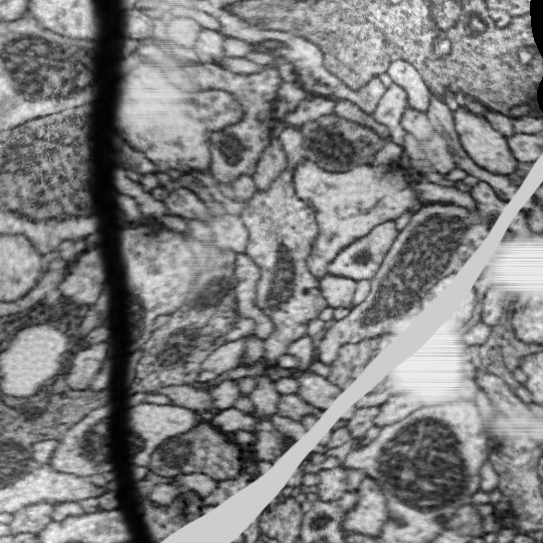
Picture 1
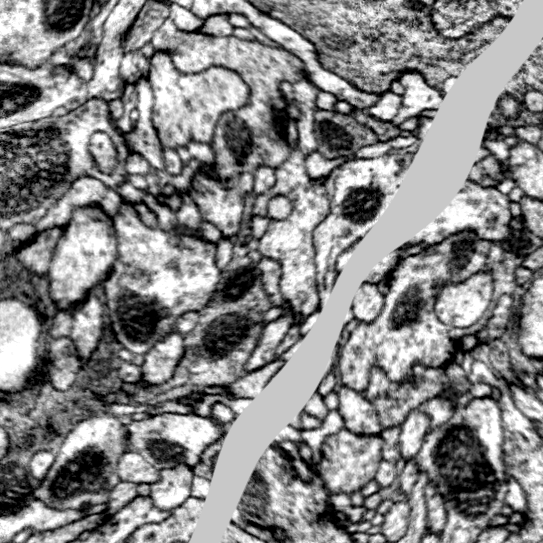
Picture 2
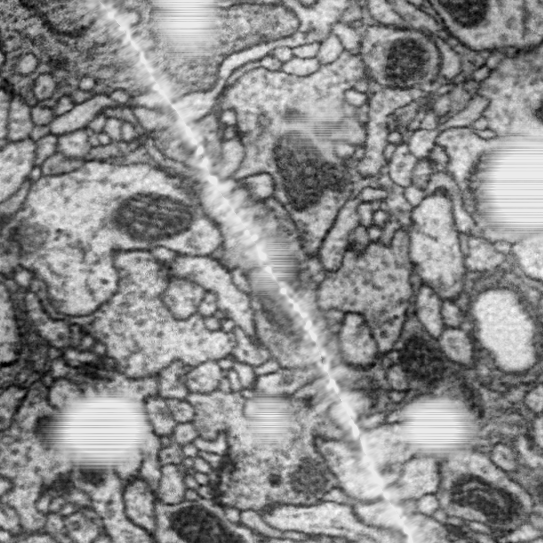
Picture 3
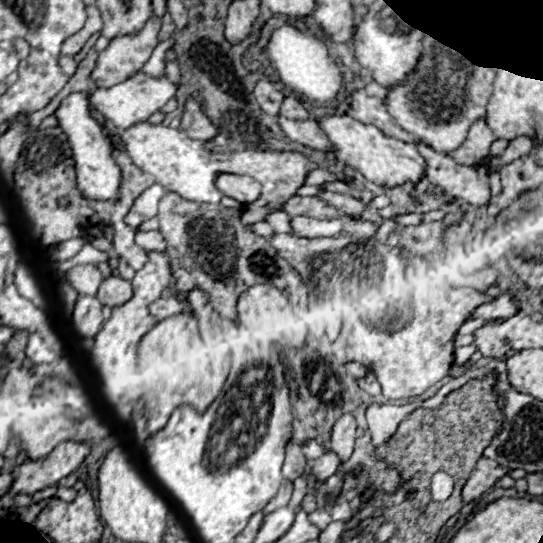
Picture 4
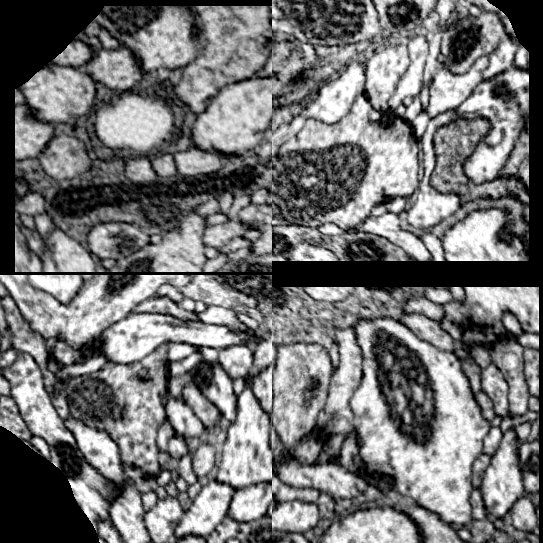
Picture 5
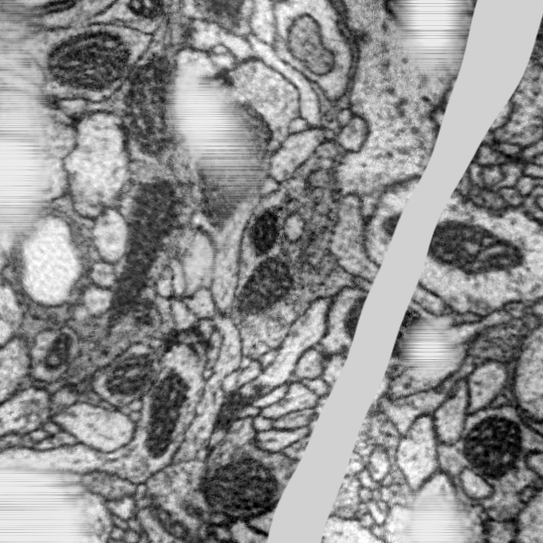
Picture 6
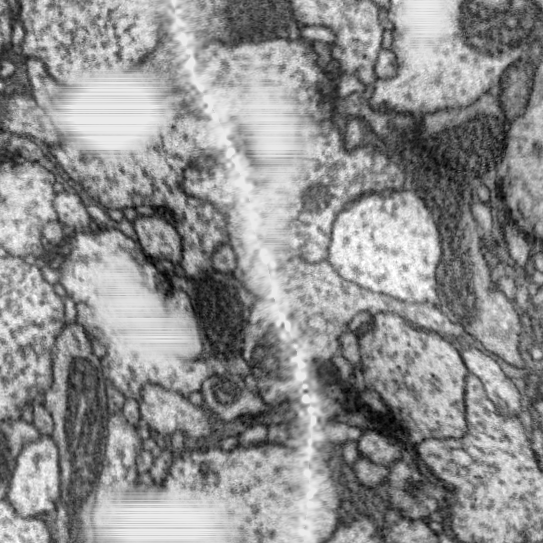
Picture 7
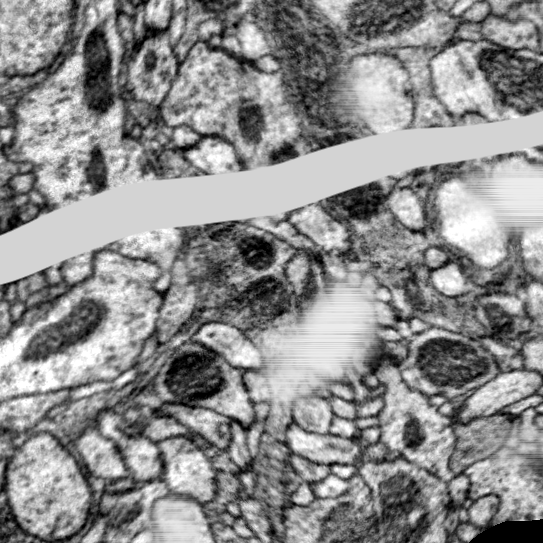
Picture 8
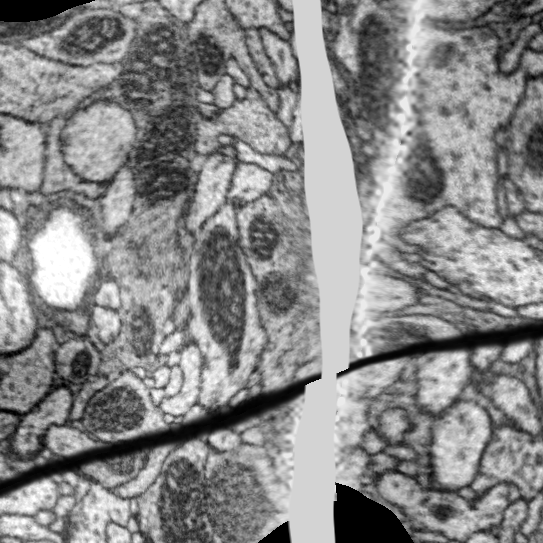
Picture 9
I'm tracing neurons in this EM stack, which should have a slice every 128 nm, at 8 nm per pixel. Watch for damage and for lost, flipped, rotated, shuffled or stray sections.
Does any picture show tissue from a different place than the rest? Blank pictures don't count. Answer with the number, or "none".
7

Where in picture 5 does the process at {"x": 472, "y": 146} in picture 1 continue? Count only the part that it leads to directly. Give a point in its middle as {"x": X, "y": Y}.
{"x": 502, "y": 487}

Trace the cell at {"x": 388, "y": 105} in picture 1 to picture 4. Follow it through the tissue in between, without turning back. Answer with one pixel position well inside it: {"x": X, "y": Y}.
{"x": 341, "y": 441}

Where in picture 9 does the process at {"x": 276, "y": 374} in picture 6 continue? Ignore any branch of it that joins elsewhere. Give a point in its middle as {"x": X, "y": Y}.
{"x": 385, "y": 292}

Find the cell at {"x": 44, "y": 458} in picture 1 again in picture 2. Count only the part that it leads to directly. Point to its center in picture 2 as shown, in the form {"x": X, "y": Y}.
{"x": 41, "y": 461}

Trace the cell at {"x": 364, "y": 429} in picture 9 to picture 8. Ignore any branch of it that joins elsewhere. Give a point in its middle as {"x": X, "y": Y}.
{"x": 239, "y": 454}

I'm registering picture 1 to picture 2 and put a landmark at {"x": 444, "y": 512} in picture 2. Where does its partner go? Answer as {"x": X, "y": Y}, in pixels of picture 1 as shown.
{"x": 390, "y": 498}

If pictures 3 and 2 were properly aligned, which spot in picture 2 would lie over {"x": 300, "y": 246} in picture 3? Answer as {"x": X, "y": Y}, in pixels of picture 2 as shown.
{"x": 240, "y": 246}

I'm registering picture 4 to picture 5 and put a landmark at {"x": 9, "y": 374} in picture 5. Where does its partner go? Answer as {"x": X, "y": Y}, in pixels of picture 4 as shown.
{"x": 34, "y": 73}

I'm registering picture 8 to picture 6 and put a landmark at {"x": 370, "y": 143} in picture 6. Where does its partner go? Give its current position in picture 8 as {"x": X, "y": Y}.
{"x": 113, "y": 166}

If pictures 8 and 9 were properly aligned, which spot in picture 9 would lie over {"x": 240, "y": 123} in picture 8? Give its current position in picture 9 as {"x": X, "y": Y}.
{"x": 235, "y": 153}

